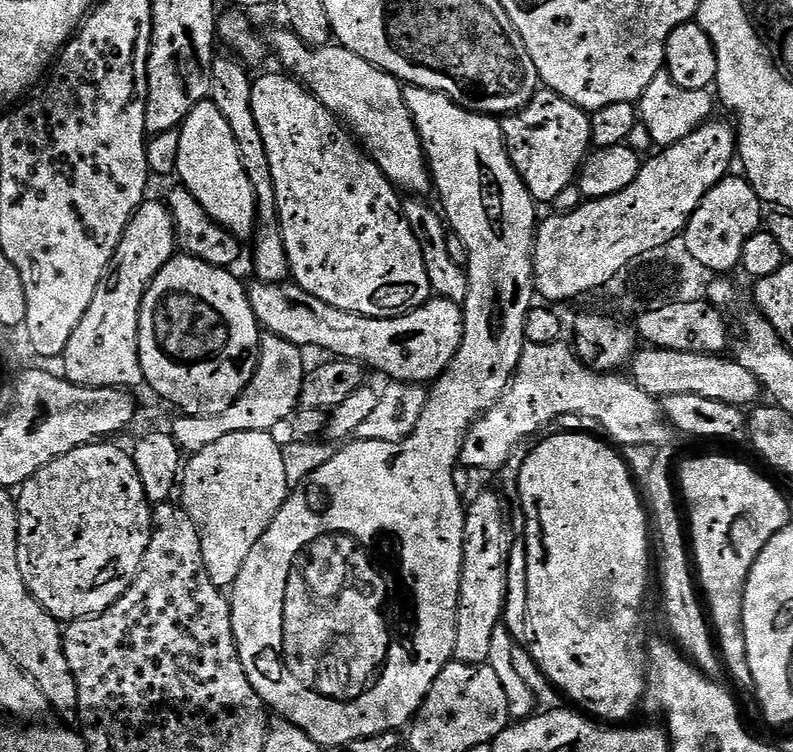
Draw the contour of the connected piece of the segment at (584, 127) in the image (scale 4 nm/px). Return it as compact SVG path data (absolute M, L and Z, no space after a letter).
M537 91L525 108L505 115L500 120L504 145L514 170L530 190L537 205L556 200L568 187L573 187L580 166L588 159L592 148L592 121L589 113L556 92Z

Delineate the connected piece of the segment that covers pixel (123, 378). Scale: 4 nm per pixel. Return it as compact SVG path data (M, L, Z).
M152 198L144 203L130 218L118 246L114 250L114 258L109 262L104 276L98 282L98 290L94 290L94 298L90 298L90 306L86 306L86 314L82 314L82 322L74 326L74 334L70 334L70 342L66 342L66 350L62 357L64 369L62 375L71 384L87 388L126 388L136 390L144 384L144 371L140 365L140 307L142 298L154 282L158 270L166 266L173 256L177 255L176 231L172 215L167 203L160 204Z

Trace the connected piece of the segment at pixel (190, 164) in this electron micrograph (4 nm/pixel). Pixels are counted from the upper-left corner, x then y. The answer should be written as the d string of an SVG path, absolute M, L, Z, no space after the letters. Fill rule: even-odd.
M211 99L203 100L180 125L178 142L178 166L176 176L179 183L188 189L194 198L210 214L216 224L241 238L248 238L256 231L256 199L250 178L242 170L238 154L238 142L230 130L230 122L222 118L222 110L212 104Z

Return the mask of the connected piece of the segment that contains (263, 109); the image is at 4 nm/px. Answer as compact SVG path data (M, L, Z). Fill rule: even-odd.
M288 74L282 76L256 76L252 81L252 105L254 106L254 122L258 122L258 130L262 134L262 142L266 142L266 155L270 157L270 174L274 174L274 190L276 191L276 211L280 213L280 229L288 255L288 270L291 279L302 290L314 294L314 298L322 298L330 306L338 310L353 312L359 316L369 316L375 320L404 316L416 308L421 308L433 295L430 278L426 274L426 262L422 262L422 250L418 250L418 238L414 238L414 230L404 221L402 200L397 189L384 177L382 170L372 161L372 157L360 147L350 135L347 127L341 124L318 98L314 98L304 85Z

